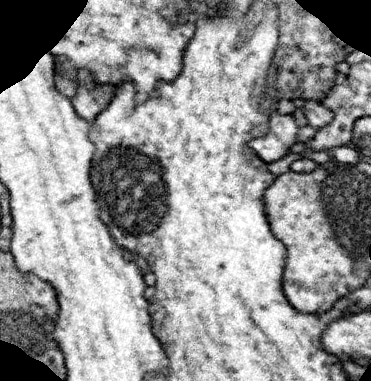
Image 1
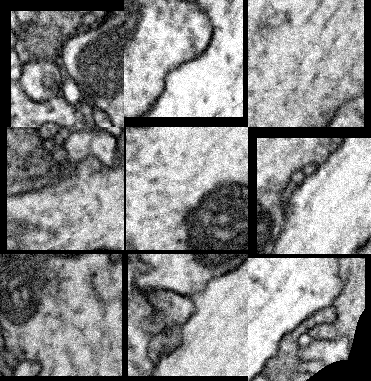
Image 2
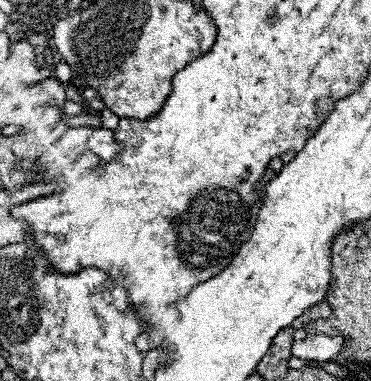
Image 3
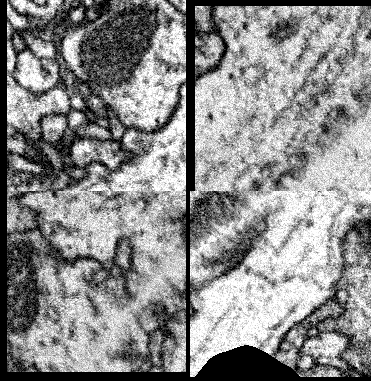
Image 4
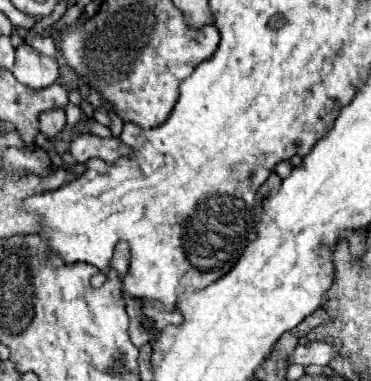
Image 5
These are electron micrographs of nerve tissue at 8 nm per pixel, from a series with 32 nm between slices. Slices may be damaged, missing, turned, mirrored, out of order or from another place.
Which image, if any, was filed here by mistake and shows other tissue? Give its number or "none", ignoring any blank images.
none

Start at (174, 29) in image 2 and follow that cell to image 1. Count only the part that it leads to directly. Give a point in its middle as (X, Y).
(336, 233)

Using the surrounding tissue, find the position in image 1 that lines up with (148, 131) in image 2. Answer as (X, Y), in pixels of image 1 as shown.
(253, 198)

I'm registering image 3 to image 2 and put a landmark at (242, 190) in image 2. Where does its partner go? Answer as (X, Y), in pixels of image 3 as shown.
(228, 194)

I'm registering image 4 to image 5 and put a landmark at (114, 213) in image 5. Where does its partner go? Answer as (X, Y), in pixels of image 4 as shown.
(116, 208)

